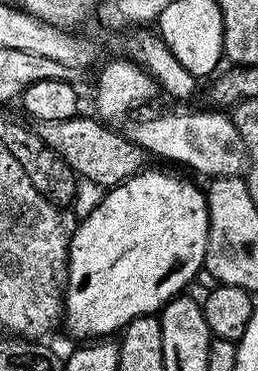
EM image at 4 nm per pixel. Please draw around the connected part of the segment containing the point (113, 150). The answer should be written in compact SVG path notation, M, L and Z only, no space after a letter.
M91 118L42 121L37 122L34 129L47 147L54 149L54 153L58 153L71 165L81 180L94 182L101 189L117 187L131 175L139 175L145 166L146 152L136 143L131 143L119 130L111 131L108 128L111 126L105 125L99 118Z

